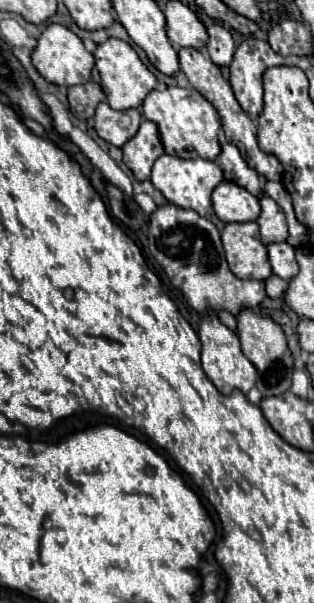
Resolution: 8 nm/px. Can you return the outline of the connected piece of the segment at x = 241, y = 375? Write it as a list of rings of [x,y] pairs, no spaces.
[[[209,312],[209,314],[205,314],[201,318],[197,334],[199,334],[199,340],[201,340],[201,364],[203,364],[203,372],[215,384],[215,388],[221,394],[231,394],[233,390],[241,390],[243,394],[247,394],[255,386],[255,382],[257,382],[257,370],[243,356],[237,334],[233,334],[225,324],[221,324],[221,320],[219,320],[219,316],[215,312]]]

